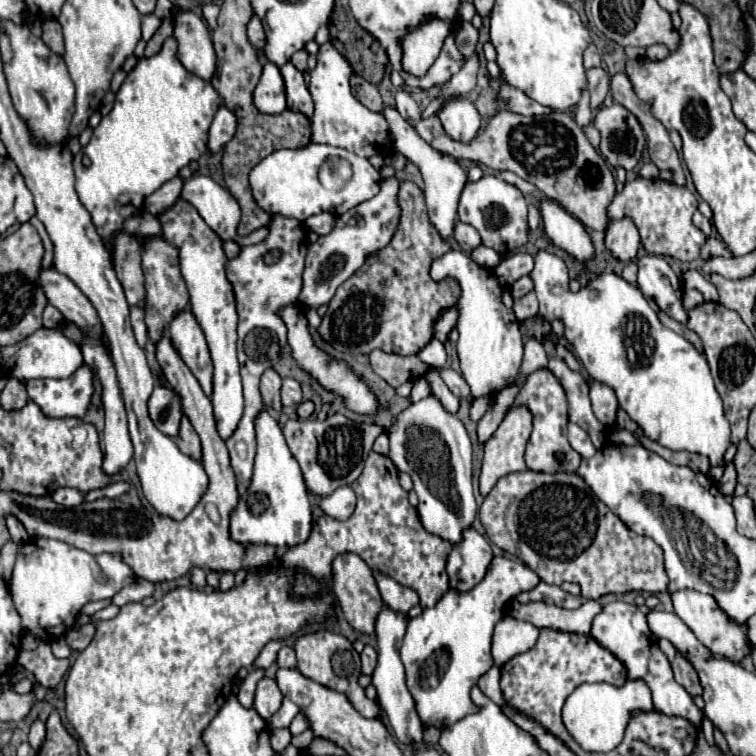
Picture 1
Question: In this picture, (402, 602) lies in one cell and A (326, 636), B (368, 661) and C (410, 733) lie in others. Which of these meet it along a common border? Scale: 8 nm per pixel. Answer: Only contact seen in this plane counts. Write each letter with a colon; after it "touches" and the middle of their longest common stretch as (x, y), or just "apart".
A: apart
B: apart
C: touches (396, 611)

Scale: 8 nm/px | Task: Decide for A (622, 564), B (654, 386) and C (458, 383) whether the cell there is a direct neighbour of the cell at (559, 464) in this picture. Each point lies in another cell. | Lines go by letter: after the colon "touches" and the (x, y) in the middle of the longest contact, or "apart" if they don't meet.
A: touches (549, 472)
B: apart
C: apart

